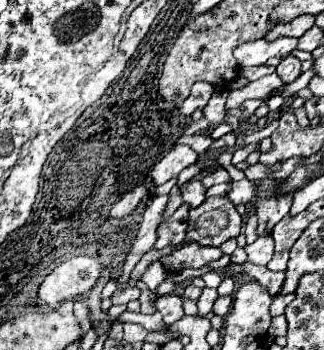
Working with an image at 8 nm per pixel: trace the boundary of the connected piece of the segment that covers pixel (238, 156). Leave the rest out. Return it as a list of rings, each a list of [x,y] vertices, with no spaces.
[[[257,142],[238,148],[239,150],[236,150],[233,154],[232,164],[237,165],[245,161],[252,152],[259,148],[259,144],[260,142]]]

